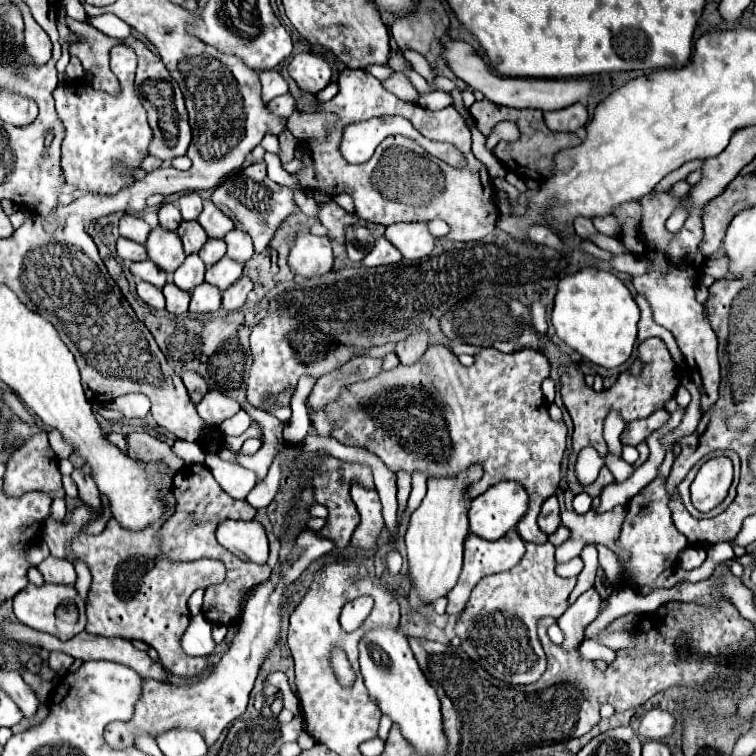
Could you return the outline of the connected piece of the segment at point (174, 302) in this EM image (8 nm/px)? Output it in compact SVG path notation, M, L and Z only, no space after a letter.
M167 283L165 287L163 287L163 295L165 295L165 299L167 299L167 311L171 313L171 315L183 315L183 313L187 313L187 307L189 307L189 293L185 293L185 291L181 291L177 285L173 285L173 283Z

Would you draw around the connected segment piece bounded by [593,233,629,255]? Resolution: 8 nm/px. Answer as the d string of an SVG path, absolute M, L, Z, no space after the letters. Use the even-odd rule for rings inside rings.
M597 233L597 235L593 237L593 243L599 245L601 249L607 249L607 251L615 253L615 255L619 255L619 253L629 253L629 251L621 245L619 239L615 239L615 237L605 237L605 235L601 235L601 233Z

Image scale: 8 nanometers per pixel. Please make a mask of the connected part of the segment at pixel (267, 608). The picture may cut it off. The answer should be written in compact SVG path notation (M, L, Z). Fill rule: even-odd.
M277 565L269 581L257 585L257 589L251 593L243 611L241 629L237 631L229 651L223 655L223 659L217 663L211 675L183 685L145 679L141 701L135 709L133 719L128 722L112 722L105 728L105 741L109 743L109 747L113 749L135 747L135 739L139 735L149 735L157 739L159 733L165 733L169 729L197 731L205 739L207 747L211 747L219 739L221 731L231 721L235 721L239 715L245 713L249 693L257 679L259 667L263 665L263 659L277 647L281 631L281 609L285 607L289 597L287 587L289 585L279 579L279 565Z

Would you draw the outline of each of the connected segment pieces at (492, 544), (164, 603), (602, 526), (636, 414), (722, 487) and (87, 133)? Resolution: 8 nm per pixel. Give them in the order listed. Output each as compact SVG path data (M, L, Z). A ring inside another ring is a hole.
M511 529L509 533L505 533L501 539L497 541L485 541L477 535L469 535L465 541L466 560L464 560L463 573L459 575L457 585L447 593L449 605L447 605L447 613L449 615L459 615L463 611L463 605L467 603L467 597L471 595L471 589L477 585L477 581L485 575L493 575L499 571L509 571L513 565L517 565L521 561L521 557L525 555L525 541L519 537L519 533L515 529Z
M165 491L165 503L167 503L167 513L163 515L163 521L157 521L155 525L149 525L147 529L139 531L139 533L131 533L129 529L123 529L121 525L115 525L115 519L107 521L105 531L101 531L99 535L91 537L85 535L81 531L81 527L91 521L95 517L95 513L91 513L91 509L87 509L85 505L77 507L71 515L69 523L59 523L59 521L47 521L45 529L43 529L43 539L49 545L49 551L53 557L65 557L67 551L67 543L71 543L71 553L75 553L77 559L85 561L91 575L93 575L93 585L87 597L87 633L93 635L103 635L103 637L123 637L123 639L139 639L143 643L147 643L149 647L155 647L163 667L177 675L177 677L195 677L199 673L205 671L209 659L207 657L191 657L181 649L181 637L189 625L191 613L187 609L187 599L191 597L191 593L195 589L207 589L209 585L221 583L225 579L225 565L221 561L215 559L197 559L193 563L173 563L163 559L163 553L159 553L159 543L155 539L157 531L161 529L161 525L175 513L177 501L173 497L171 491Z
M617 505L613 511L597 515L595 511L587 511L579 515L575 511L563 511L561 523L571 531L571 537L557 547L557 563L569 561L577 557L587 543L601 543L621 557L621 563L629 561L629 553L617 547L617 539L621 533L621 523L625 517L625 507Z
M657 337L645 339L639 345L639 359L641 359L641 373L639 375L631 375L629 371L623 371L617 377L616 382L609 389L601 391L601 393L597 393L597 391L593 391L591 387L585 385L581 371L575 373L575 377L569 377L565 367L561 367L561 397L563 397L563 403L565 403L565 407L567 407L567 411L569 411L571 419L573 419L573 425L575 425L573 449L569 453L569 465L567 465L567 485L573 491L573 495L589 493L591 497L595 497L595 495L601 493L603 487L607 487L609 483L615 481L607 467L601 467L601 473L599 473L597 481L591 483L591 485L579 485L577 479L573 477L573 457L577 457L577 453L583 447L591 445L591 447L597 449L597 453L601 457L607 455L607 443L603 441L603 421L609 415L609 411L617 411L623 417L625 423L635 421L635 419L645 419L653 411L663 409L665 401L669 401L675 395L675 391L677 391L677 387L681 383L679 367L671 359L671 355L669 355L669 351L667 351L667 347L665 347L665 343L661 339L657 339ZM675 377L677 377L677 385L675 385Z
M713 457L701 465L691 483L691 501L695 509L713 509L725 497L733 481L733 467L727 457Z
M115 45L111 49L111 71L117 75L119 83L121 83L121 93L119 95L109 95L105 91L95 91L89 83L81 83L77 81L69 81L65 87L57 87L53 91L55 97L55 105L57 105L57 113L59 119L65 123L65 139L61 145L61 171L65 177L65 183L73 185L75 189L83 191L83 193L97 193L97 195L115 195L121 189L129 187L135 183L135 171L141 169L141 161L149 155L147 147L153 139L153 131L147 123L147 111L141 105L133 81L135 81L135 69L137 69L137 55L133 49L129 49L127 45ZM115 161L119 161L127 171L117 171L115 169Z

